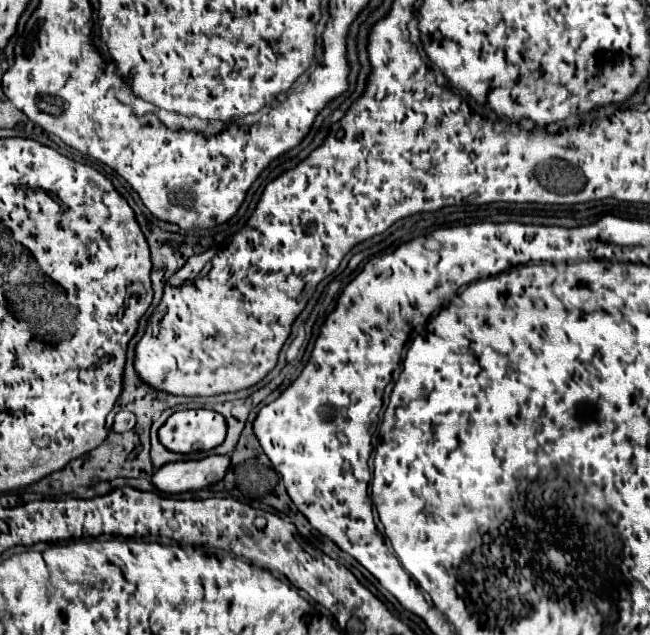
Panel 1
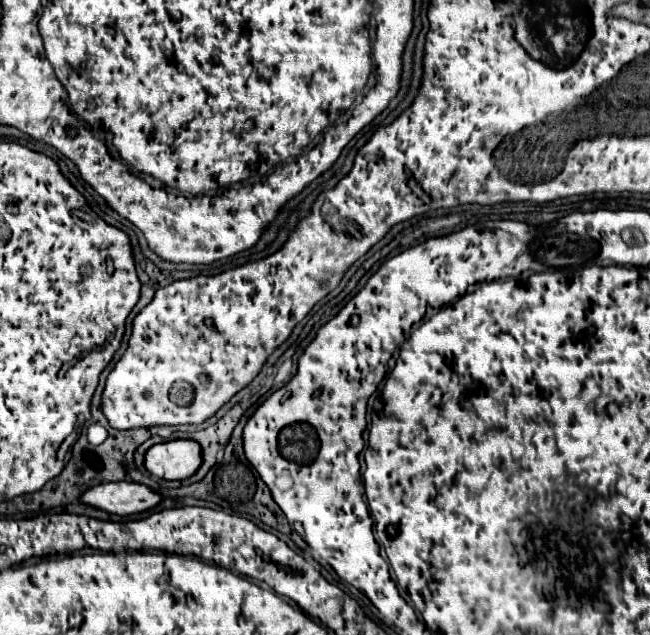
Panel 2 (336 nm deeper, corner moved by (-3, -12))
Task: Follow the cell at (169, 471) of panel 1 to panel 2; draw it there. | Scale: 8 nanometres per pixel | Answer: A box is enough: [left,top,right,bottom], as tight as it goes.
[79,480,161,516]

